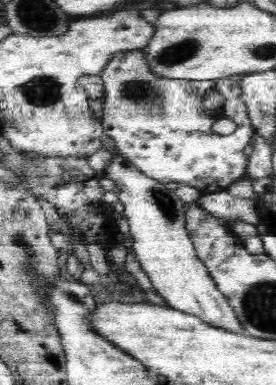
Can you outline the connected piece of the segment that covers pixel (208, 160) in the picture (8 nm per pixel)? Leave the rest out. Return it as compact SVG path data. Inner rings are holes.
M144 49L135 51L123 51L115 53L111 61L105 65L105 69L99 73L104 82L105 97L102 98L104 135L115 141L116 149L141 173L161 183L184 183L200 191L200 195L209 195L217 191L226 191L231 183L237 179L246 177L249 156L245 154L245 147L251 142L255 131L253 129L248 109L242 98L242 90L239 83L231 79L217 79L216 81L193 81L181 79L167 79L159 77L150 70L149 64L144 58ZM211 91L217 91L225 97L222 117L228 117L236 123L236 129L229 135L220 135L211 130L217 118L205 115L205 111L199 107L203 97Z

